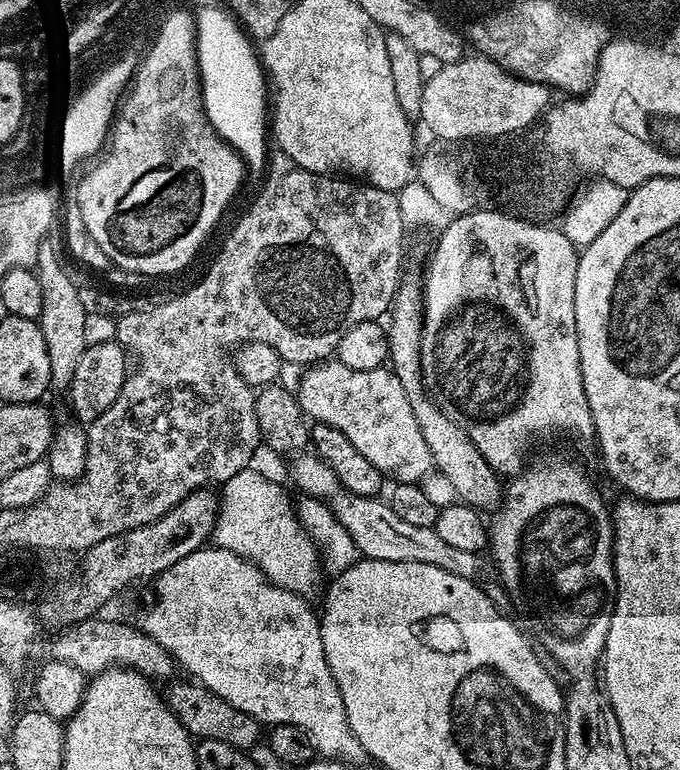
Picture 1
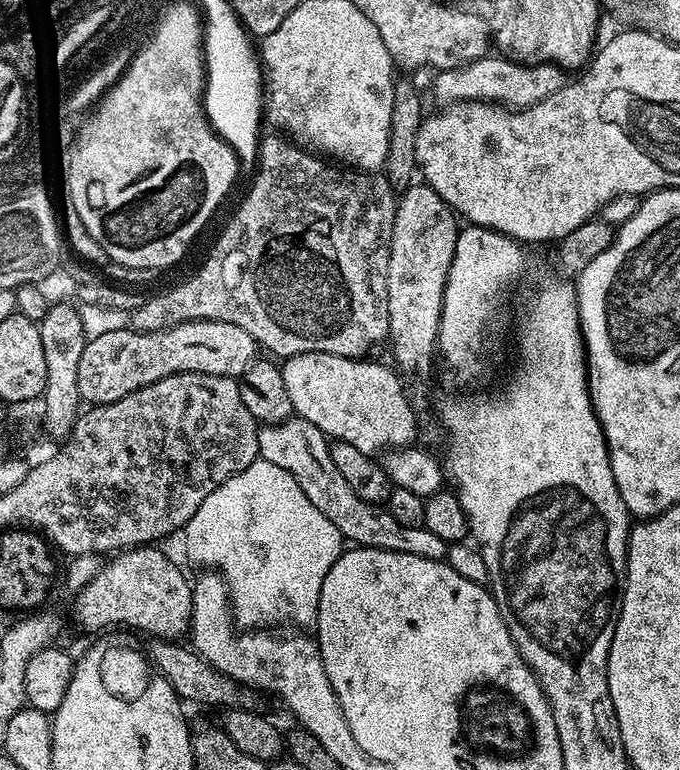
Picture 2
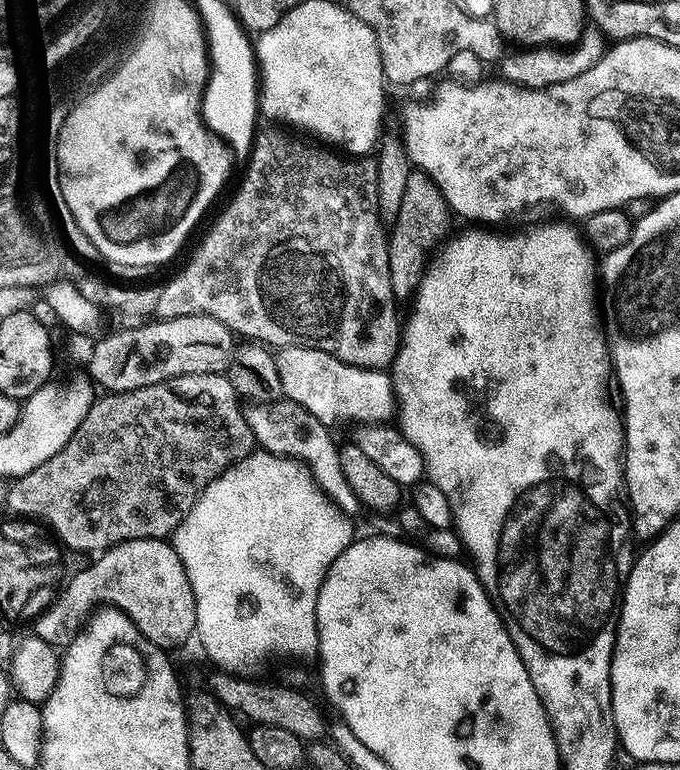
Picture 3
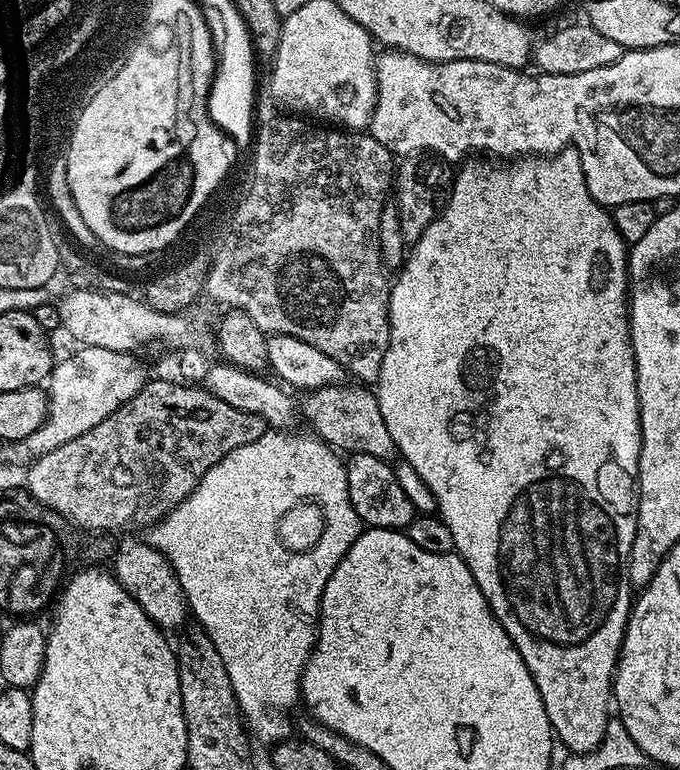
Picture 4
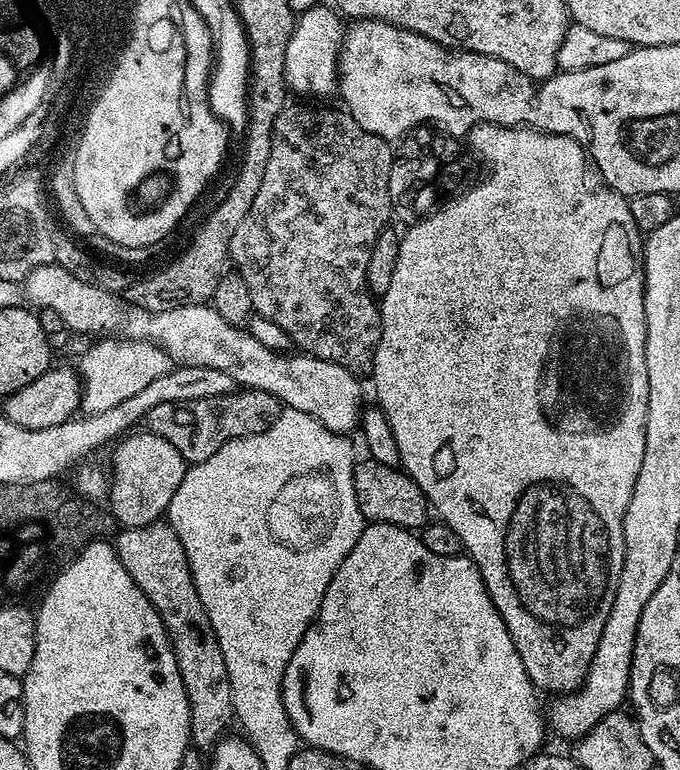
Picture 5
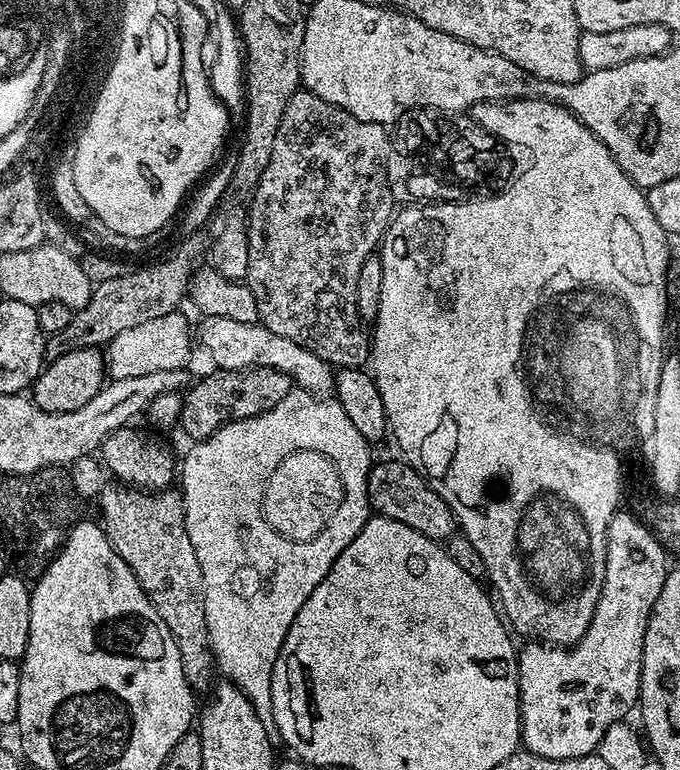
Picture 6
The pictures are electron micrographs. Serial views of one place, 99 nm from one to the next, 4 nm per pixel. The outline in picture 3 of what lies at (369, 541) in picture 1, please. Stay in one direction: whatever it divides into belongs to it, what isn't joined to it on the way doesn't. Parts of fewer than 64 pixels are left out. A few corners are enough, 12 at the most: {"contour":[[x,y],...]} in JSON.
{"contour":[[287,398],[248,402],[257,445],[311,468],[344,512],[358,505],[329,425]]}

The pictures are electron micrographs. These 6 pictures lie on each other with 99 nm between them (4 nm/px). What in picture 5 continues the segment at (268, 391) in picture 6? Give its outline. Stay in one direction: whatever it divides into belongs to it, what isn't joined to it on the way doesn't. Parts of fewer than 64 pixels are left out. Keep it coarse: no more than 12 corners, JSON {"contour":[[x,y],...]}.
{"contour":[[266,390],[162,402],[147,431],[189,465],[262,434],[282,405]]}

